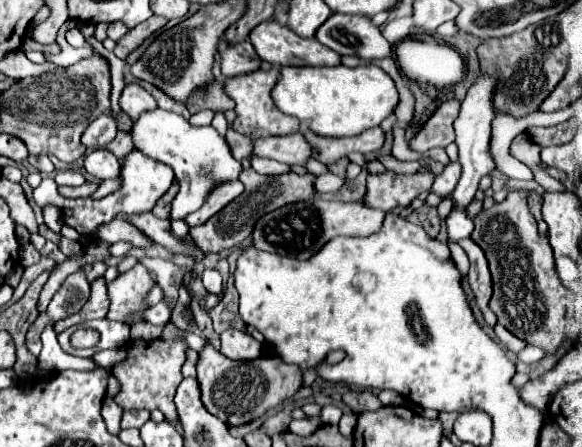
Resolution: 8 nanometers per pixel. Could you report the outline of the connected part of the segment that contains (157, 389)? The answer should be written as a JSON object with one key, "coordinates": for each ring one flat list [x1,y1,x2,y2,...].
{"coordinates":[[130,341,128,343,128,357,122,363,112,367,114,375,120,381,120,393,114,401,122,409,160,409,168,421,178,421,174,395,176,387,180,385,182,377,182,363,186,359,186,343,184,341]]}

